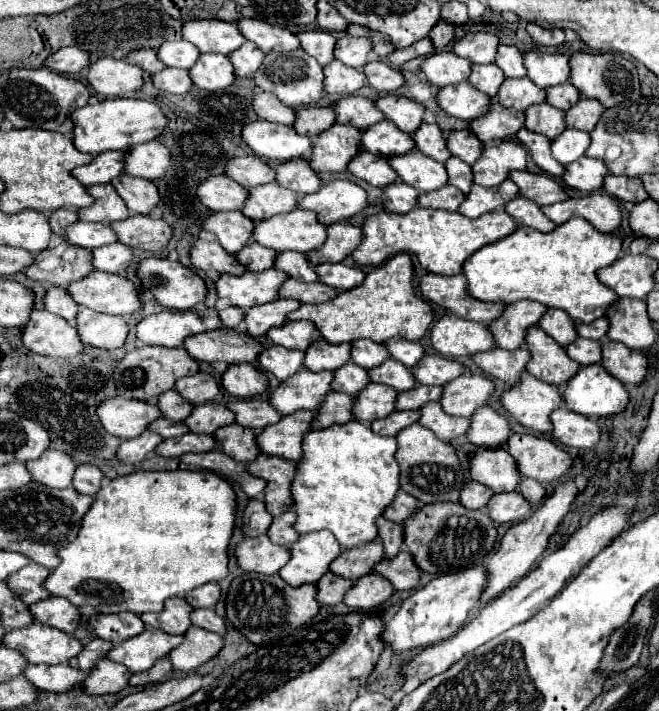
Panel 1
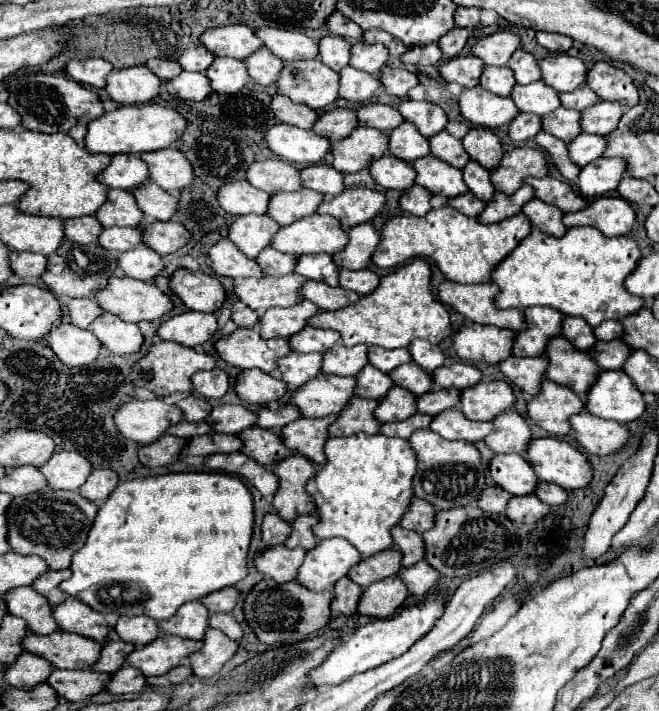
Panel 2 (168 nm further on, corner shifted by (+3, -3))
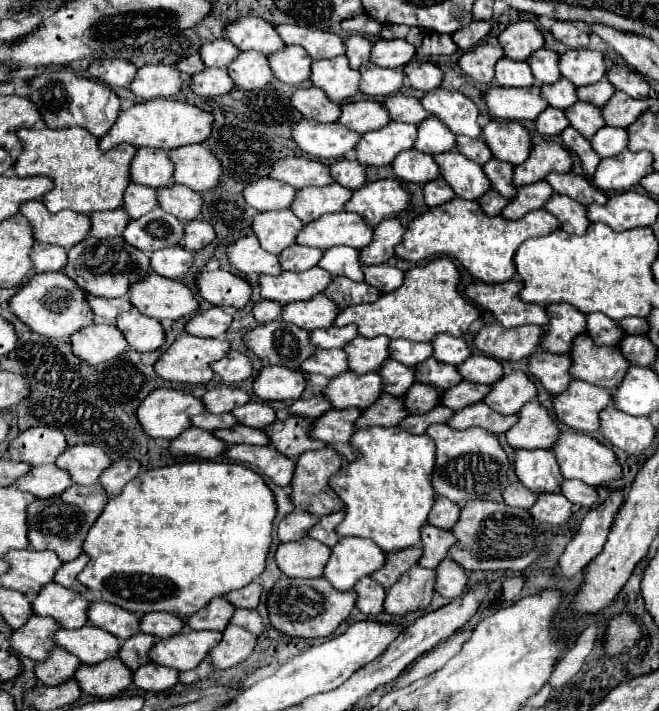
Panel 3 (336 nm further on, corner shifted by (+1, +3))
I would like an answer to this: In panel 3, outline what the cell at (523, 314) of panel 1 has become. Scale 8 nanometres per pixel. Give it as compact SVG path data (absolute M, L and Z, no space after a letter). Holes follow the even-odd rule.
M548 304L550 322L542 336L540 348L552 354L568 354L572 338L586 332L586 316L572 304Z

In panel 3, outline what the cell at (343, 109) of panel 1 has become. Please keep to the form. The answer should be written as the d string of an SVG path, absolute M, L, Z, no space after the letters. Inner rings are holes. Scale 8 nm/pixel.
M392 94L386 96L382 102L382 106L388 108L390 118L396 122L408 122L408 124L420 124L426 116L430 116L418 102L418 98L414 96L406 96L406 94Z

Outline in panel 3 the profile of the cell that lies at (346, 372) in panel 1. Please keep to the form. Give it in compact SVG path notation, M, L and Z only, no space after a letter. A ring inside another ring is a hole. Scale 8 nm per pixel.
M390 358L386 360L386 364L382 364L378 374L382 376L384 392L388 392L392 396L404 396L404 392L416 382L414 368L408 368L408 366L404 366L396 360L390 360Z

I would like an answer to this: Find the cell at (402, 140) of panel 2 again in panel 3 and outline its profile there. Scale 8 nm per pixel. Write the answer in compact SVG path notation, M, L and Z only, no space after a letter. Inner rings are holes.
M428 116L418 124L418 142L414 142L414 148L428 154L440 154L448 152L456 146L456 136L434 116Z

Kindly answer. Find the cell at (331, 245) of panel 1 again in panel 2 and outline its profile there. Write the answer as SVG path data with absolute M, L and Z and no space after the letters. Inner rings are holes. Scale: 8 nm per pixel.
M366 222L366 224L352 228L348 246L340 254L334 254L336 264L340 268L348 268L348 270L366 268L372 262L372 254L380 246L380 240L382 240L382 236L372 226L372 222Z

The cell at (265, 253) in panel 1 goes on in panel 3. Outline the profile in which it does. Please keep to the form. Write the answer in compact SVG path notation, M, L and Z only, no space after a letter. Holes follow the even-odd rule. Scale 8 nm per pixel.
M292 244L290 248L284 248L282 254L278 254L280 266L284 268L312 268L318 264L322 256L322 250L318 248L310 248L310 246L300 246L300 244Z

